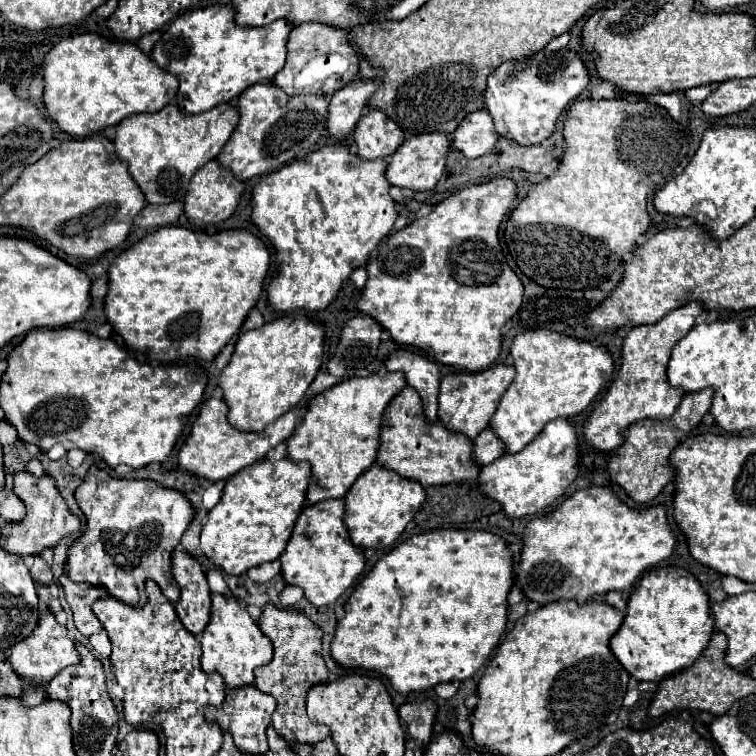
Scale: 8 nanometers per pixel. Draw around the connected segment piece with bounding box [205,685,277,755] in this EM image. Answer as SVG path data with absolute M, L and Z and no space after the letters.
M255 685L251 687L239 687L239 691L225 691L225 701L221 707L205 707L207 719L215 719L221 729L227 729L233 735L233 741L239 751L243 753L265 753L267 747L267 737L265 729L271 723L271 715L277 707L275 699L263 691L259 691Z

